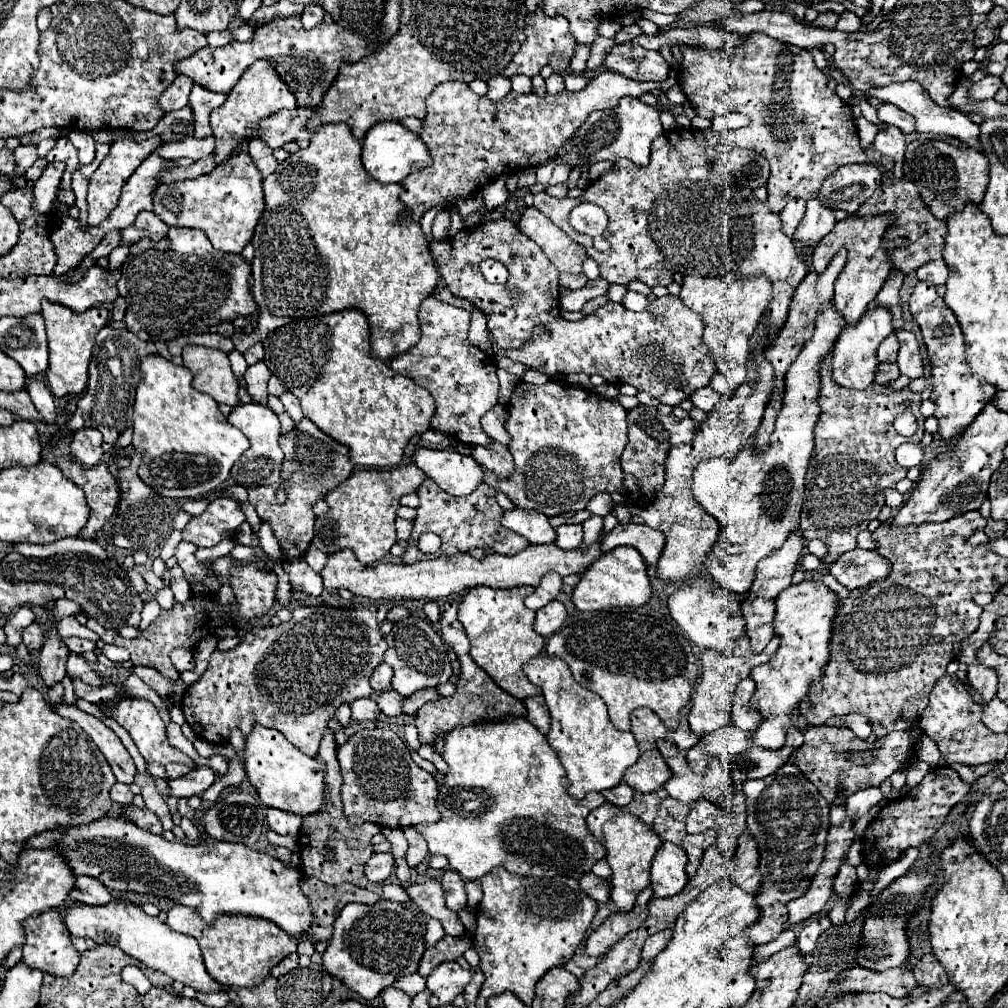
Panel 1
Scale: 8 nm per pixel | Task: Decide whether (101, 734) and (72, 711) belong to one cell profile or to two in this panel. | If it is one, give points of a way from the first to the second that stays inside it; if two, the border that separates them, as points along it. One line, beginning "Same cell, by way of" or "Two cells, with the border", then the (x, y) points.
Same cell, by way of (89, 719)

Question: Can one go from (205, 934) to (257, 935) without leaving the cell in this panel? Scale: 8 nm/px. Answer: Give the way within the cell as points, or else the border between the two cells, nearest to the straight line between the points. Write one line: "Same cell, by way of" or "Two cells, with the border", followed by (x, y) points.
Same cell, by way of (242, 933)

